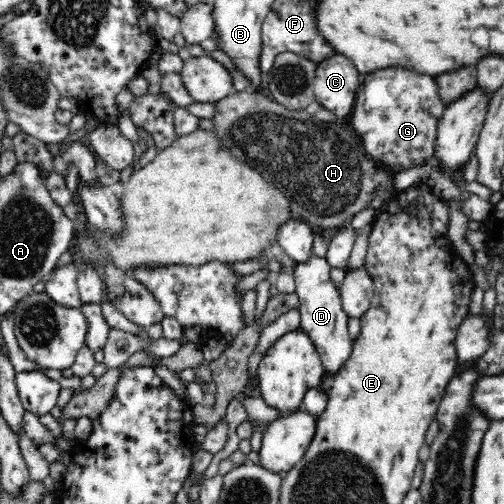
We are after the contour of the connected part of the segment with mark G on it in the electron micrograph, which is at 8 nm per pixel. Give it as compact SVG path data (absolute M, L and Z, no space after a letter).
M386 68L374 74L366 74L364 82L356 92L353 112L350 114L352 116L350 116L350 124L362 140L366 156L386 171L398 169L396 172L400 172L432 161L437 127L445 108L446 105L442 103L441 96L438 95L436 78L426 73L412 72L412 69Z

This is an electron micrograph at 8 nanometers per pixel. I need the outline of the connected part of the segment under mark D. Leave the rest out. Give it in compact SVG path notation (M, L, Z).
M313 255L307 262L294 268L295 293L299 296L300 324L313 341L321 356L325 372L334 374L348 360L352 352L352 340L348 334L348 318L342 306L339 290L330 277L331 265L325 257Z

